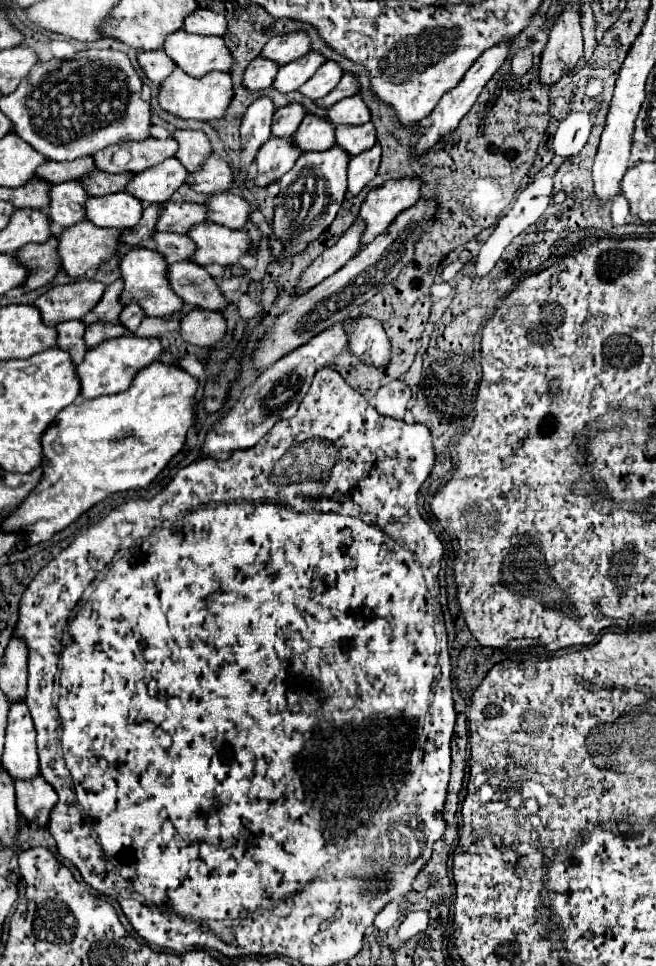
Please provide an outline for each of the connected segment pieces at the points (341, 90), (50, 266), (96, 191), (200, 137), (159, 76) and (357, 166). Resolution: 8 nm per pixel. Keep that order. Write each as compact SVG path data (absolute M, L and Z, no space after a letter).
M347 72L347 74L343 74L341 82L339 82L327 96L323 96L321 100L317 100L317 104L319 104L319 106L333 106L337 100L347 98L347 96L355 94L357 90L359 90L359 76Z
M51 236L45 244L27 244L15 256L25 264L31 264L31 280L27 280L25 290L33 290L49 284L61 270L61 258L57 252L57 238Z
M95 170L95 172L91 172L91 176L83 178L83 184L91 196L107 196L107 194L123 192L133 176L135 176L133 172L107 174L107 172Z
M177 130L173 138L179 140L179 152L175 156L189 172L199 172L203 168L203 162L213 154L211 142L205 132Z
M155 50L155 52L139 52L137 56L143 72L147 74L147 78L155 84L161 84L177 66L175 62L163 52L163 50Z
M375 144L371 150L361 152L359 156L353 156L349 162L349 192L359 194L363 186L367 186L379 168L381 162L381 146Z

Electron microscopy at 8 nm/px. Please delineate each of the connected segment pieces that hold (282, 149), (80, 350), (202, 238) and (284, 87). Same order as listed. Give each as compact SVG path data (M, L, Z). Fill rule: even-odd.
M271 136L257 152L257 176L255 184L265 186L273 180L279 180L289 168L295 164L295 160L301 156L299 146L293 144L291 138L279 138Z
M69 320L67 324L59 324L57 326L57 334L59 334L59 348L71 352L71 360L75 364L81 364L85 354L87 354L87 344L85 344L85 324L81 324L79 320Z
M203 224L203 228L193 228L189 232L191 240L197 244L193 260L201 266L239 264L239 258L249 254L251 238L243 230L229 230L219 224Z
M309 50L307 56L301 56L299 60L293 60L291 64L287 66L281 66L277 76L275 76L275 82L273 86L279 90L279 92L291 92L291 90L297 90L301 84L305 84L311 74L325 62L325 56L317 50Z

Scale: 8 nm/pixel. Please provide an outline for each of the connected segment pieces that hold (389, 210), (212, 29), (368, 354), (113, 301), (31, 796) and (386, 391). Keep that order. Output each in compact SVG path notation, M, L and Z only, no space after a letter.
M419 176L389 180L379 188L371 188L361 204L359 218L365 220L367 230L363 234L363 244L369 244L377 234L381 234L399 212L407 210L419 200L423 180Z
M199 8L195 14L187 16L183 30L203 36L223 36L227 32L227 18L225 14L215 14L209 8Z
M363 316L357 322L349 320L347 322L347 332L349 326L355 326L349 338L349 350L357 354L363 362L385 368L391 360L391 340L385 334L383 326L379 320Z
M115 280L113 284L107 286L105 294L103 294L103 300L99 300L97 308L93 308L93 312L89 312L85 316L85 324L93 324L93 322L117 322L119 320L119 314L123 310L123 304L121 304L121 292L123 292L123 280Z
M39 776L39 780L19 782L17 790L17 810L27 822L37 822L41 828L47 828L51 808L57 804L55 790Z
M395 380L383 388L379 388L373 404L379 414L391 418L403 418L407 412L407 404L411 400L411 390L403 380Z

